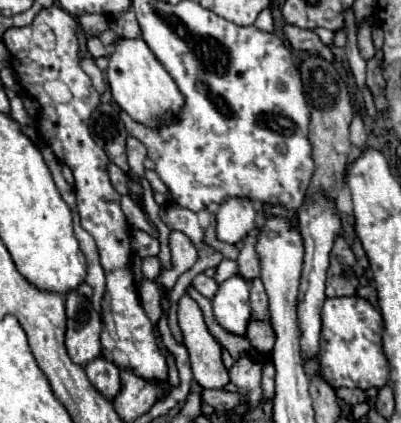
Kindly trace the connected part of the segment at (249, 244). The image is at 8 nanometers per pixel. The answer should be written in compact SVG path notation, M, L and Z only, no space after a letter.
M256 232L248 234L248 240L244 242L244 246L240 248L238 254L238 266L240 266L240 276L242 278L258 278L260 276L260 266L258 266L258 254L254 250L254 242L256 242Z

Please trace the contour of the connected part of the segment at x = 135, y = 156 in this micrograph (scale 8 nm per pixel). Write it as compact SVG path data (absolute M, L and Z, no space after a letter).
M128 136L126 140L126 150L128 150L128 164L130 164L130 170L134 176L144 176L144 158L146 158L146 146L134 138L134 136Z

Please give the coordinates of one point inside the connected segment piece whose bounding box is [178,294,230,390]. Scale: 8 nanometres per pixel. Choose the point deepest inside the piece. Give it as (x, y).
(209, 372)

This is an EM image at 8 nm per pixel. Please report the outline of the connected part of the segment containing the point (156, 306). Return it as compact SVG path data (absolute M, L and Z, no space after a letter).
M144 280L138 288L138 296L140 296L140 302L148 314L148 318L158 324L158 318L162 314L162 308L160 308L160 290L154 282L150 280Z

